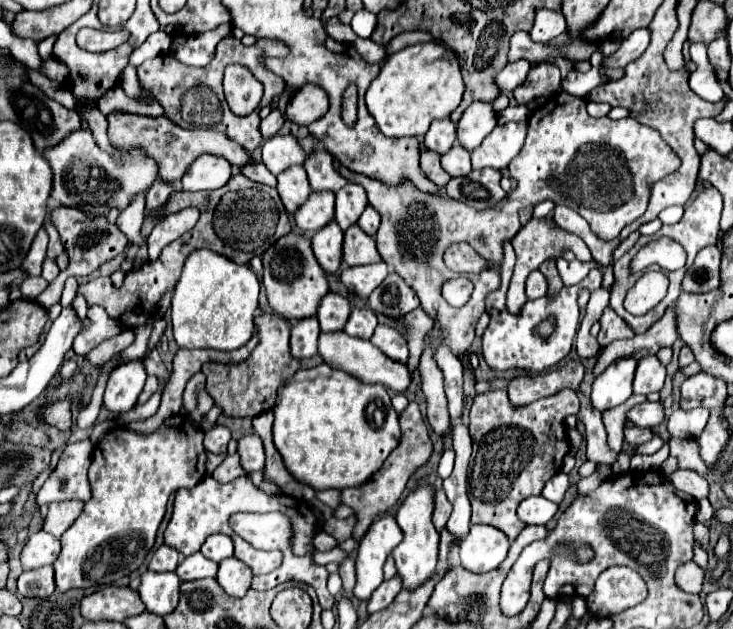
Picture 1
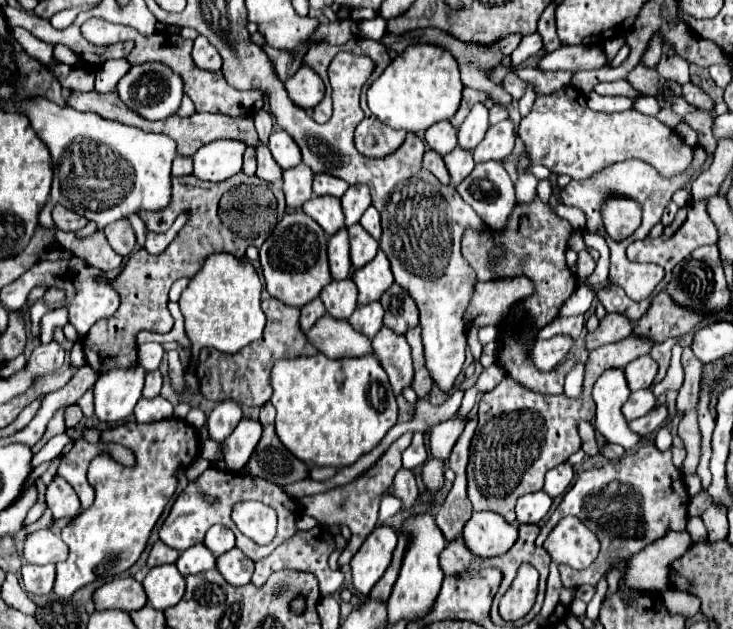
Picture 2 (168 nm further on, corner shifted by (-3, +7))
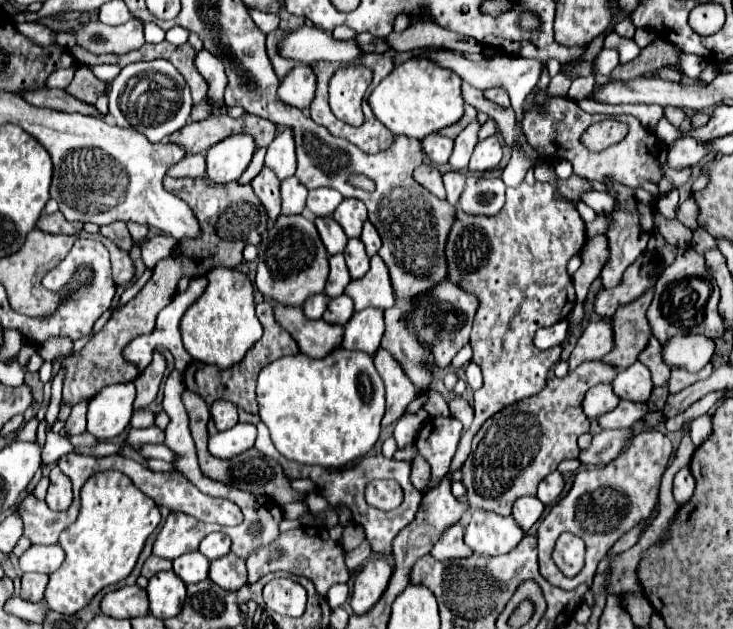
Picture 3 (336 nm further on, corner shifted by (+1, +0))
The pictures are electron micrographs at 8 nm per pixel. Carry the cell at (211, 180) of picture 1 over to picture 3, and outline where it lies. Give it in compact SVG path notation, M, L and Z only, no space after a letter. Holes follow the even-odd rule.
M232 135L212 145L206 153L206 177L214 183L230 183L240 179L256 149L248 135Z

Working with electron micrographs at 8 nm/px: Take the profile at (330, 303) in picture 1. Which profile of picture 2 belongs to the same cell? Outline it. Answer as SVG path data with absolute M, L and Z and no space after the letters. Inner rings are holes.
M332 280L320 292L326 312L332 318L348 318L356 310L356 296L358 296L358 292L356 292L352 280Z

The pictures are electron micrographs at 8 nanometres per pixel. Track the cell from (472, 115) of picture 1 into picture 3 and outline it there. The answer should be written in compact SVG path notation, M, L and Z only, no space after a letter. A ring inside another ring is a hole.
M474 121L454 139L454 153L448 161L452 169L456 169L456 171L466 171L468 169L470 155L474 151L476 141L478 141L478 129L480 129L480 123Z

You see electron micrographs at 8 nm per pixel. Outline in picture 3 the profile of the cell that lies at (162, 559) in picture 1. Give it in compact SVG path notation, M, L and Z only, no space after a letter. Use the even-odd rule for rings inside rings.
M150 555L142 567L142 575L146 579L150 579L154 573L162 571L162 569L172 569L172 561L168 559L162 559L162 557L156 557L156 555Z

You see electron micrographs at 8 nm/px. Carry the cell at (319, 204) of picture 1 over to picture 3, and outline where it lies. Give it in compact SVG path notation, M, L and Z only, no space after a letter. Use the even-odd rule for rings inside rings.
M328 215L328 217L316 217L314 219L314 225L328 249L330 255L336 255L336 253L342 253L344 247L346 247L346 233L342 231L342 227Z

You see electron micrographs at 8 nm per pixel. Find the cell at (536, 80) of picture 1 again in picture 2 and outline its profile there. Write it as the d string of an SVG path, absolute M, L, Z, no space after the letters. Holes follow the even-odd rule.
M514 72L506 74L506 78L504 78L500 84L502 84L502 88L504 88L514 100L520 100L522 94L524 94L524 88L526 88L526 84L524 84Z

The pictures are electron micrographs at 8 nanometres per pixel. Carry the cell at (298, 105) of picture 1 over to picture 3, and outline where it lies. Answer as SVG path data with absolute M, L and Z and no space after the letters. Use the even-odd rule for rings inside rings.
M298 63L280 83L278 95L286 105L308 109L316 91L316 75L306 63Z

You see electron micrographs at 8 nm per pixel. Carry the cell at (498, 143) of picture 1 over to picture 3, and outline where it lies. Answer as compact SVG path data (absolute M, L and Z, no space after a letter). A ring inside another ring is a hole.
M492 135L488 139L478 141L468 169L476 171L476 173L486 173L486 171L496 169L500 159L502 159L502 145L500 145L498 137Z

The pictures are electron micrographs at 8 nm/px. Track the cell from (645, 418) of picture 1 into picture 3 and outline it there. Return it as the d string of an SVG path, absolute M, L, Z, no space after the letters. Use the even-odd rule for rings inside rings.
M620 401L620 405L606 413L600 415L596 421L600 423L600 427L604 429L620 429L620 427L632 427L634 423L638 423L644 415L648 413L648 405L646 403L630 403L630 401Z

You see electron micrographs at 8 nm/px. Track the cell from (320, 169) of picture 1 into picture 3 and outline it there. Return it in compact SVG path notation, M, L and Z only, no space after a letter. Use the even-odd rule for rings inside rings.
M312 189L308 193L308 211L312 215L324 217L324 215L332 215L336 211L336 207L342 203L342 195L334 189Z

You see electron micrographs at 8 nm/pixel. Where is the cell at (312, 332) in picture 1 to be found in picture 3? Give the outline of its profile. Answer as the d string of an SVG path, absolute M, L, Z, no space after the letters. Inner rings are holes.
M312 295L310 299L306 299L302 311L304 311L304 315L308 319L320 319L322 313L324 313L324 309L326 309L326 303L328 303L326 295Z

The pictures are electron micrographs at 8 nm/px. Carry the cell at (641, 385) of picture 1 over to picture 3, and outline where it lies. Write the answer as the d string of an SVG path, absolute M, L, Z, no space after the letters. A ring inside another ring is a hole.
M636 361L634 365L630 365L628 369L618 371L618 375L612 381L614 393L620 399L628 399L628 401L648 401L650 393L652 393L652 377L650 377L650 369L646 365L642 365L640 361Z

